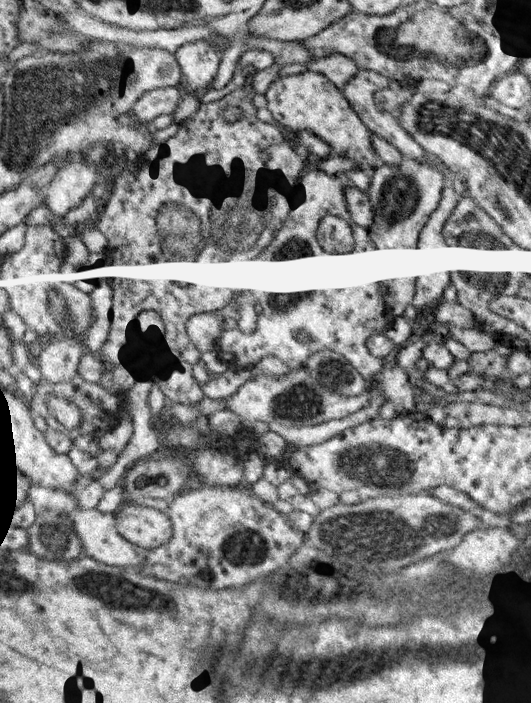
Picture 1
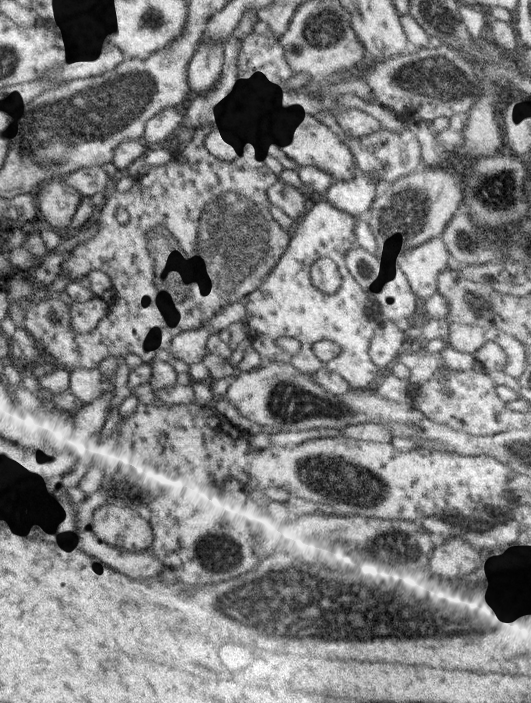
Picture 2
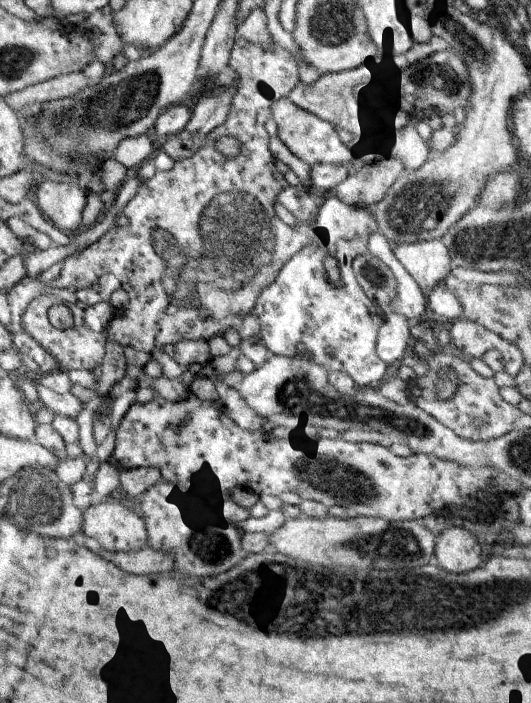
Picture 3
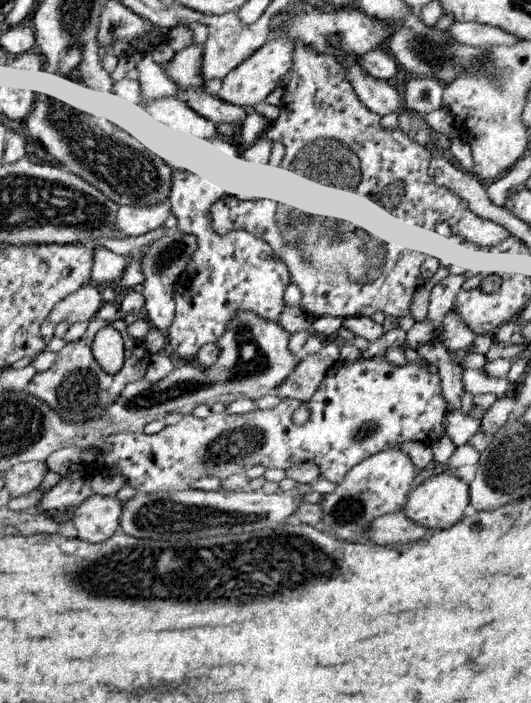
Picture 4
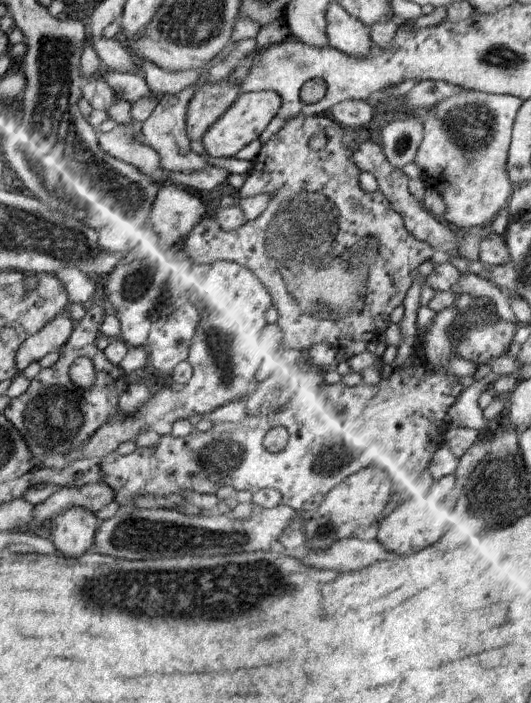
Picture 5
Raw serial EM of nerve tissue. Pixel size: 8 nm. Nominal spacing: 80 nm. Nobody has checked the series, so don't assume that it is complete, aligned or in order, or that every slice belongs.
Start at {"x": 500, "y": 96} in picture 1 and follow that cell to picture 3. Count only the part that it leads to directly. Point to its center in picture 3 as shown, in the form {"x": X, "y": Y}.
{"x": 530, "y": 130}

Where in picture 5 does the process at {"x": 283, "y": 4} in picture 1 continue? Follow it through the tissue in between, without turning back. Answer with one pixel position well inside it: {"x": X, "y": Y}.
{"x": 194, "y": 24}

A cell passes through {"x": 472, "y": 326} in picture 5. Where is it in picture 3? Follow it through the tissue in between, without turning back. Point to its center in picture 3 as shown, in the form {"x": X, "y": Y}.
{"x": 223, "y": 206}

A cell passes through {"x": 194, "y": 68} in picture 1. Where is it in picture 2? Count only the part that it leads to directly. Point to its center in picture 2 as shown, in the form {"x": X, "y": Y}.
{"x": 204, "y": 70}

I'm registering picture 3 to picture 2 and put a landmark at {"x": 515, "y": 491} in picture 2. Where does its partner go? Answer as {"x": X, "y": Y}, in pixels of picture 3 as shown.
{"x": 520, "y": 493}

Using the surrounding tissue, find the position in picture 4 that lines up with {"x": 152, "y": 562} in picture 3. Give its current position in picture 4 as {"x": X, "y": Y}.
{"x": 400, "y": 534}

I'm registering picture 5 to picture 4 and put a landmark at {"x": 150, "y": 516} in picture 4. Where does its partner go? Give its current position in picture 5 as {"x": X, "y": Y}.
{"x": 123, "y": 537}

